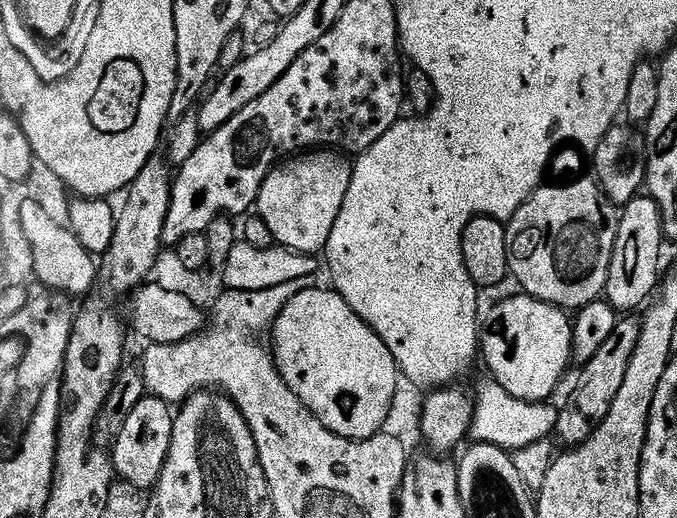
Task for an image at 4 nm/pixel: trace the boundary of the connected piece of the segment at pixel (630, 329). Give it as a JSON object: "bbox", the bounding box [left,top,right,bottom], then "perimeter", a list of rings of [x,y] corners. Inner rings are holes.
{"bbox":[555,318,640,446],"perimeter":[[[632,318],[617,319],[610,338],[598,346],[594,356],[582,365],[579,365],[580,373],[572,384],[564,404],[559,405],[560,417],[556,423],[555,435],[565,440],[565,445],[579,446],[592,435],[597,423],[604,419],[604,415],[610,410],[614,398],[618,398],[618,389],[622,387],[622,381],[626,379],[626,370],[630,367],[630,358],[634,354],[634,346],[638,346],[640,337],[640,320],[628,320]]]}

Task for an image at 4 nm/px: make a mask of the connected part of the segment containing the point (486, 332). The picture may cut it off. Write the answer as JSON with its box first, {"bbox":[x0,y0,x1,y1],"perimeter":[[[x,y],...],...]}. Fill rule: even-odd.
{"bbox":[478,294,573,402],"perimeter":[[[519,294],[520,296],[508,296],[500,300],[492,309],[485,311],[482,316],[482,327],[478,332],[478,344],[482,349],[482,358],[488,362],[491,379],[503,386],[512,396],[519,400],[544,402],[548,396],[560,384],[568,364],[572,359],[572,329],[573,321],[565,309],[547,304],[537,296]]]}

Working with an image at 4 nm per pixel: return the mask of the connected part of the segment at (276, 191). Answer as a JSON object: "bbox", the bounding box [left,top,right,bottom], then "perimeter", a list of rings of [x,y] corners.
{"bbox":[258,150,353,254],"perimeter":[[[304,150],[296,155],[288,158],[293,160],[285,164],[277,163],[264,179],[258,209],[261,218],[272,227],[277,245],[297,252],[320,254],[327,249],[334,218],[338,218],[342,202],[346,202],[353,161],[336,150]]]}

